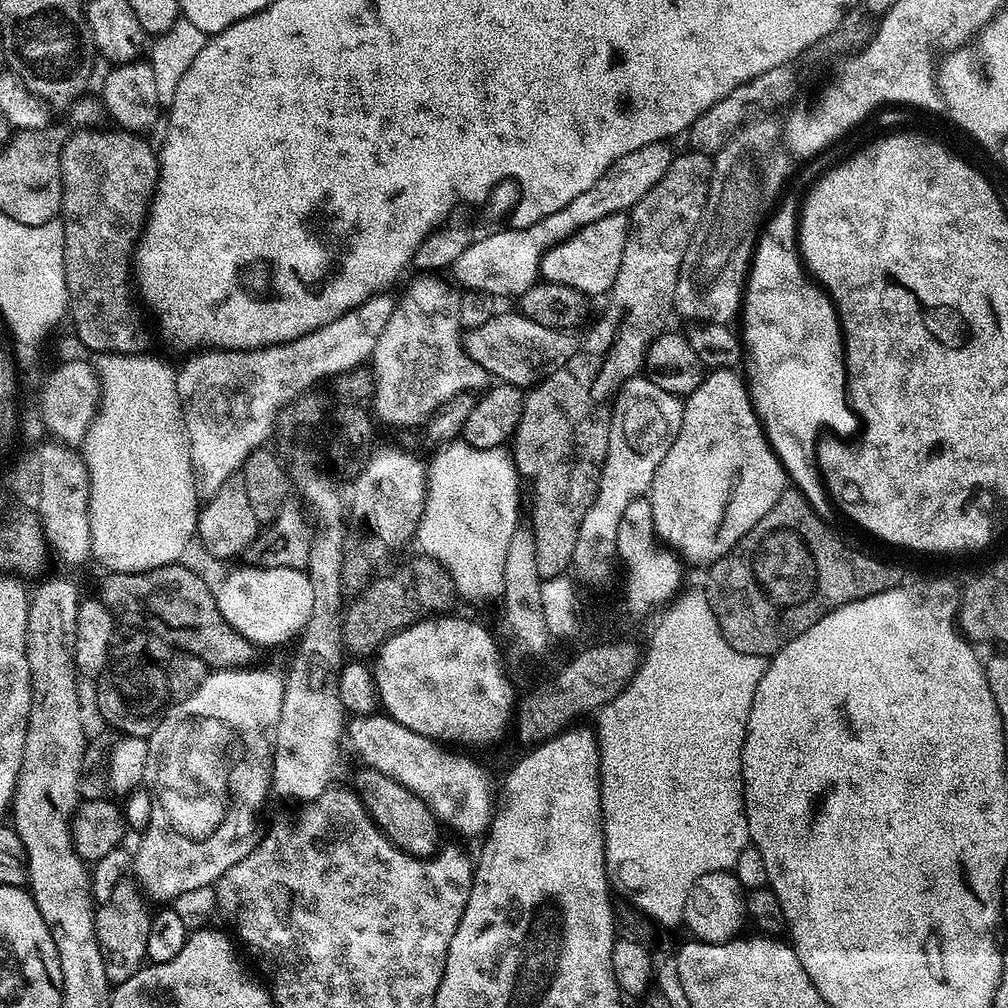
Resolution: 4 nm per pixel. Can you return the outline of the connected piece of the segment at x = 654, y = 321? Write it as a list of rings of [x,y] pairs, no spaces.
[[[684,150],[681,156],[673,155],[666,174],[630,209],[626,250],[622,250],[622,266],[618,266],[618,278],[612,284],[616,296],[628,300],[628,324],[624,324],[623,330],[615,329],[620,339],[611,337],[606,360],[620,360],[620,364],[606,368],[604,376],[623,382],[637,375],[644,367],[649,344],[665,331],[664,319],[676,302],[674,290],[678,286],[682,258],[694,230],[700,225],[711,181],[710,156]]]

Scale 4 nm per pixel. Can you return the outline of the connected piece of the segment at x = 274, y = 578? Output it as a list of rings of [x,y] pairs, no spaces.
[[[239,567],[221,582],[215,593],[217,608],[225,622],[256,646],[282,644],[292,635],[295,637],[317,611],[307,571],[293,568],[291,572],[272,572],[268,576],[268,568]]]

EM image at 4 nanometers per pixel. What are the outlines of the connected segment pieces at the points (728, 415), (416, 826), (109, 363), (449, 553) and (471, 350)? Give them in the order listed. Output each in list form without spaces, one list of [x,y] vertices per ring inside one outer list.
[[[713,367],[700,385],[686,396],[681,429],[661,465],[654,471],[650,491],[652,525],[657,536],[687,563],[689,560],[703,566],[726,554],[733,541],[749,532],[790,484],[789,476],[773,452],[760,422],[749,385],[747,388],[743,378],[729,368]]]
[[[365,767],[359,771],[354,776],[352,786],[376,827],[396,848],[400,848],[408,856],[427,858],[433,855],[438,848],[438,843],[436,844],[438,820],[428,803],[380,771]]]
[[[104,354],[95,361],[95,369],[100,374],[100,411],[89,426],[88,433],[82,443],[82,455],[89,470],[90,496],[89,518],[90,538],[92,539],[92,556],[100,559],[105,564],[107,571],[111,572],[144,572],[152,568],[164,567],[167,564],[177,563],[180,555],[188,548],[188,543],[193,543],[196,536],[196,513],[198,511],[198,493],[196,479],[192,473],[190,462],[190,446],[184,425],[184,415],[180,413],[180,399],[176,389],[176,372],[164,360],[159,360],[153,354],[139,356],[118,356]]]
[[[448,442],[441,448],[444,449],[433,458],[432,462],[430,460],[430,463],[427,465],[428,491],[425,498],[424,513],[415,533],[414,544],[420,547],[417,549],[423,555],[434,558],[442,567],[448,569],[450,578],[456,587],[456,595],[461,601],[469,600],[472,604],[484,604],[487,600],[499,601],[503,594],[503,567],[506,559],[506,548],[510,544],[511,536],[518,529],[516,519],[519,518],[520,514],[522,516],[522,484],[518,479],[512,457],[503,447],[476,449],[463,442]]]
[[[500,310],[477,329],[465,331],[462,339],[468,357],[478,362],[478,366],[482,366],[482,370],[486,370],[493,381],[524,390],[539,384],[544,377],[574,357],[582,341],[576,334],[572,330],[538,326],[538,322],[530,322],[530,318],[518,310]]]

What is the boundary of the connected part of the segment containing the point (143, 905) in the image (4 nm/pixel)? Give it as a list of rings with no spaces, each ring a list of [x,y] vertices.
[[[125,878],[118,882],[118,886],[114,886],[114,894],[110,894],[110,899],[97,907],[96,937],[106,962],[106,974],[113,985],[121,984],[126,978],[133,976],[138,969],[145,967],[146,938],[150,934],[150,922],[153,913],[153,909],[148,908],[147,903],[149,904],[149,901],[146,899],[144,888],[135,879]]]

